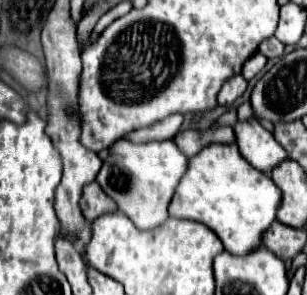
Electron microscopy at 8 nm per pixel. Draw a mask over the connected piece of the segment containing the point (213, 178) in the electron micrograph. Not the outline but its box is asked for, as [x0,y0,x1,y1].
[171,145,281,257]

